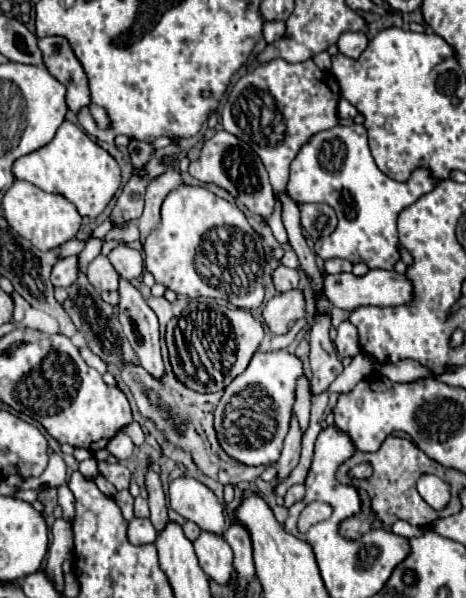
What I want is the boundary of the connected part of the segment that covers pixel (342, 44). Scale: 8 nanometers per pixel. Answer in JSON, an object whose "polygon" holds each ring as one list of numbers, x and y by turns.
{"polygon":[[344,32,340,38,338,38,338,48,342,54,350,56,350,58,356,58,360,56,360,52,364,52,368,44,368,38,364,32]]}

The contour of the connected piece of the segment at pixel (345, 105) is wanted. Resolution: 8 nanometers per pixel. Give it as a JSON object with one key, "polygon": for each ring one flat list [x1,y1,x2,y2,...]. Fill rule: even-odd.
{"polygon":[[341,98,339,100,337,110,338,110,338,115,344,119,347,119,347,118,354,119,359,113,356,107,350,104,344,98]]}

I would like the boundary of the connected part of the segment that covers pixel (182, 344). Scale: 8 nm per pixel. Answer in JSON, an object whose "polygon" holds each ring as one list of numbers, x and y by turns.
{"polygon":[[196,298,188,300,180,316,174,316,166,326,166,346,170,352,170,364,178,382,186,388,208,394,222,392,226,382,230,384,240,376,264,338,264,328,248,310,220,306,216,300]]}

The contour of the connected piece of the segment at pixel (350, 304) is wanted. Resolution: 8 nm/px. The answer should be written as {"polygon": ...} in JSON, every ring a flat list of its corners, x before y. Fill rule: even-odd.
{"polygon":[[370,270,366,276,358,278,354,274,328,274,324,280,324,290,332,306,342,310,354,310,360,306,402,306,414,300,414,284,398,272,384,272,384,270]]}

